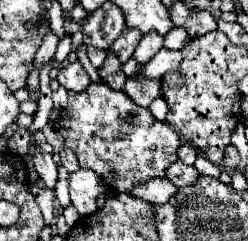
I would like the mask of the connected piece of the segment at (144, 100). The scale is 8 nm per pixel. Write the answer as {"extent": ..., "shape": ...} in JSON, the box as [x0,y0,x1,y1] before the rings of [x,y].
{"extent":[123,70,161,108],"shape":[[[139,70],[135,76],[131,76],[131,78],[125,82],[123,92],[127,92],[129,98],[131,98],[137,106],[145,106],[145,108],[147,108],[155,98],[161,96],[161,86],[159,86],[159,82],[143,82],[141,70]]]}

